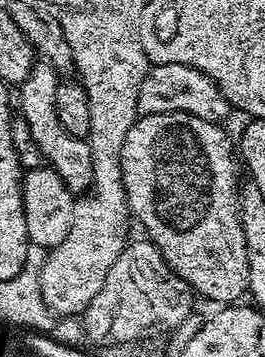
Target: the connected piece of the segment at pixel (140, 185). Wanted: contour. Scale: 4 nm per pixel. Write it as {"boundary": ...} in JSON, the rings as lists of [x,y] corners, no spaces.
{"boundary":[[[164,112],[163,114],[151,114],[150,116],[141,114],[138,115],[136,122],[131,126],[131,130],[127,130],[127,138],[123,138],[123,150],[121,151],[121,169],[123,170],[123,182],[125,183],[125,193],[129,199],[129,211],[135,217],[136,223],[137,220],[146,228],[148,239],[152,240],[154,244],[160,248],[161,253],[165,255],[165,261],[168,262],[171,267],[180,274],[185,281],[190,284],[190,287],[193,289],[194,293],[198,297],[206,296],[209,300],[218,300],[218,305],[229,306],[234,302],[237,302],[237,299],[242,295],[243,297],[249,291],[249,263],[247,262],[247,242],[243,236],[243,226],[241,225],[241,209],[239,207],[239,179],[237,180],[237,164],[239,168],[239,160],[235,155],[235,144],[229,141],[229,136],[224,132],[224,127],[221,124],[212,124],[210,120],[204,120],[203,118],[195,118],[195,114],[187,114],[186,112]]]}

